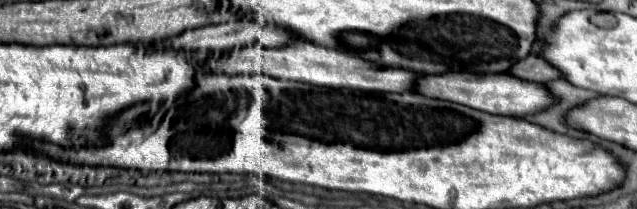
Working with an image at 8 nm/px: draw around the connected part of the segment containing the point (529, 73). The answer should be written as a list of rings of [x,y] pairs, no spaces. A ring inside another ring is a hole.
[[[529,54],[525,60],[519,60],[519,64],[513,64],[509,68],[509,74],[519,78],[519,80],[527,80],[527,82],[551,82],[559,78],[559,72],[549,66],[543,58]]]

